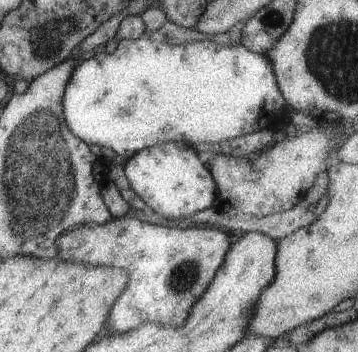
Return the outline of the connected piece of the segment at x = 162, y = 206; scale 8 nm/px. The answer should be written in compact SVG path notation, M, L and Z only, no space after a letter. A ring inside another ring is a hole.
M181 142L156 143L156 145L150 145L136 151L127 159L123 168L130 188L146 204L148 210L163 215L165 218L172 218L176 222L179 217L189 217L196 211L202 211L202 209L213 205L216 184L208 167L198 160L197 152L192 149L192 145Z

